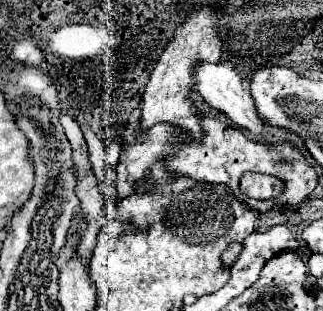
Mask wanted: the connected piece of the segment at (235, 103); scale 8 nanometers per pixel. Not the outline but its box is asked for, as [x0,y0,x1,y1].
[193,63,273,145]

